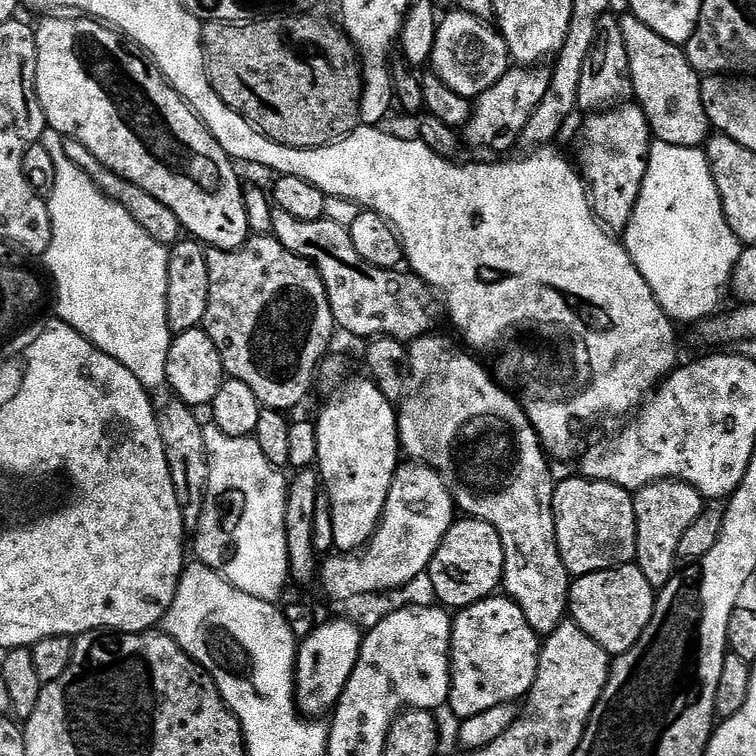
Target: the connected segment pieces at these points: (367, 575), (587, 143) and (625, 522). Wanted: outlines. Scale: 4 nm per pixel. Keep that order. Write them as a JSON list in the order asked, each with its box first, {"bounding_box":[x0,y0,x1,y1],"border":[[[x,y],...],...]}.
[{"bounding_box":[318,462,454,600],"border":[[[415,462],[397,467],[392,477],[380,525],[363,550],[332,554],[323,561],[318,581],[328,596],[336,600],[356,600],[375,592],[392,592],[415,576],[423,577],[432,563],[442,538],[454,523],[452,492],[433,468]]]},{"bounding_box":[578,106,654,230],"border":[[[621,106],[610,112],[599,112],[587,117],[584,124],[584,145],[580,148],[578,167],[590,187],[592,203],[596,215],[609,229],[623,230],[628,227],[634,214],[634,206],[638,202],[638,194],[642,190],[642,182],[648,169],[648,150],[654,143],[652,130],[644,111],[639,106]]]},{"bounding_box":[554,480,636,577],"border":[[[560,480],[554,494],[554,514],[556,515],[556,541],[562,554],[569,577],[585,576],[611,568],[621,568],[623,564],[636,559],[636,502],[633,493],[610,480]]]}]

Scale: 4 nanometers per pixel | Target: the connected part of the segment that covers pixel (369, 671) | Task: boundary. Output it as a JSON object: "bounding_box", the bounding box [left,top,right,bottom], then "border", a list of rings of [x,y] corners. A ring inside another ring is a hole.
{"bounding_box":[329,607,453,744],"border":[[[435,607],[400,608],[382,617],[372,629],[367,629],[364,645],[360,648],[360,661],[334,709],[336,717],[330,720],[329,738],[334,744],[344,744],[342,738],[352,738],[356,742],[382,742],[382,738],[388,737],[393,720],[409,706],[437,710],[447,705],[448,691],[452,689],[453,617],[443,607]]]}

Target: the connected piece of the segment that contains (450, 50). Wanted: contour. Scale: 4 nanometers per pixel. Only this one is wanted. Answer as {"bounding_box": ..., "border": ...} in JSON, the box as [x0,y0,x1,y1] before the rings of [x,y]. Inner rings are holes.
{"bounding_box":[431,10,510,96],"border":[[[459,10],[449,11],[445,16],[448,17],[440,20],[440,28],[436,32],[431,67],[436,67],[433,68],[435,75],[441,76],[446,86],[450,86],[450,90],[459,96],[480,96],[493,88],[510,70],[508,44],[495,27],[489,26],[477,16]]]}

